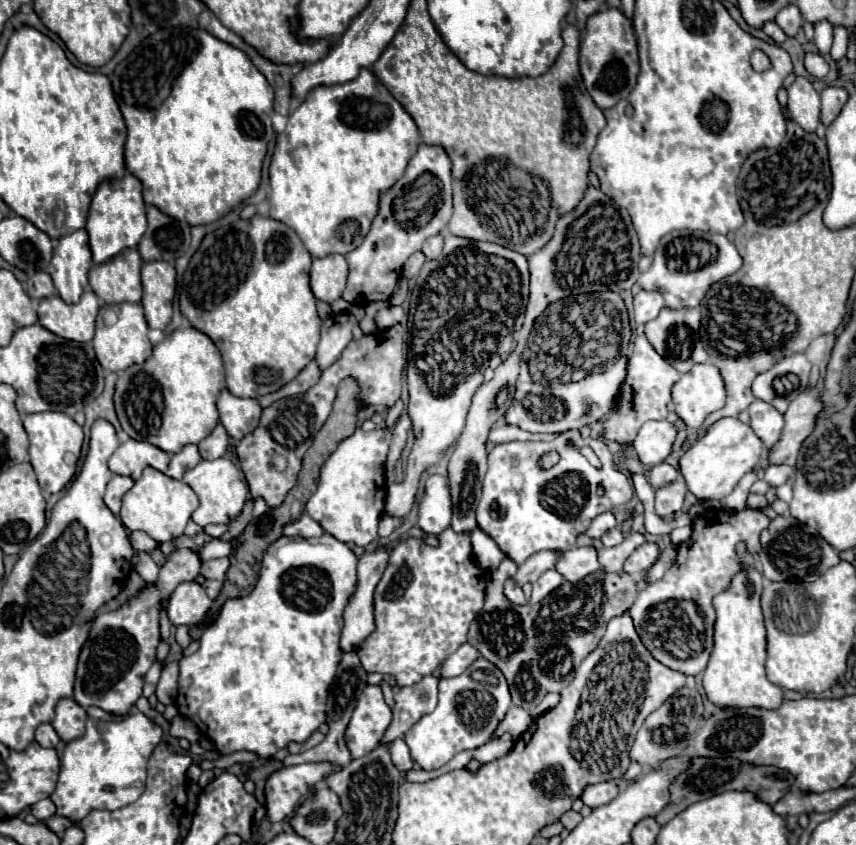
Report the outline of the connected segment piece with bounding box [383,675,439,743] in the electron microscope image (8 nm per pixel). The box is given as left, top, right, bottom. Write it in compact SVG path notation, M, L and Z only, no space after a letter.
M427 675L419 683L411 687L401 687L395 693L395 707L393 707L393 723L387 729L387 735L383 737L383 743L391 743L397 737L403 737L403 733L423 715L431 713L437 705L437 685L439 677Z

